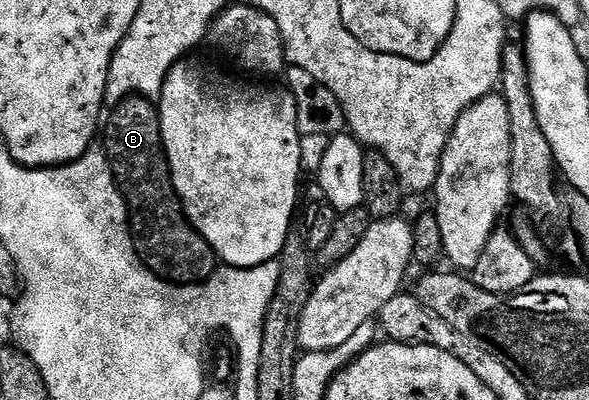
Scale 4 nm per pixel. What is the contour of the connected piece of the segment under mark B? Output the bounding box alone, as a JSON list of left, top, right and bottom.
[103,95,219,287]

